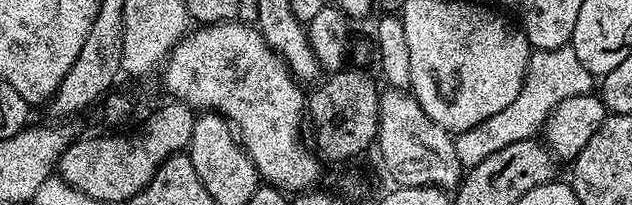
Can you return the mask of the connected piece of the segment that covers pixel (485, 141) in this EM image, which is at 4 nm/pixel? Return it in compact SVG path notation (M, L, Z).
M571 46L533 51L528 58L528 72L524 76L524 85L518 98L514 98L506 110L494 114L494 118L455 137L461 169L478 166L478 162L490 158L490 154L498 154L498 150L506 146L514 146L514 142L533 139L543 129L545 120L556 107L566 102L566 98L589 95L593 91L592 83L592 72L586 70L582 62L578 62L578 54L574 54Z

